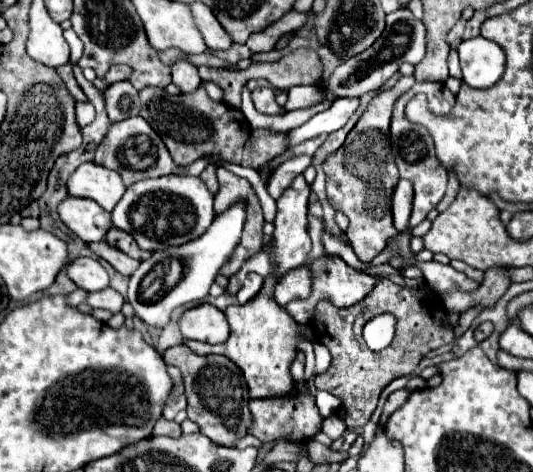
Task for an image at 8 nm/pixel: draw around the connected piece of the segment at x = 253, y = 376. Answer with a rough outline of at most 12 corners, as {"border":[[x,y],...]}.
{"border":[[266,283],[226,309],[222,345],[184,339],[244,373],[252,399],[292,397],[300,325]]}

